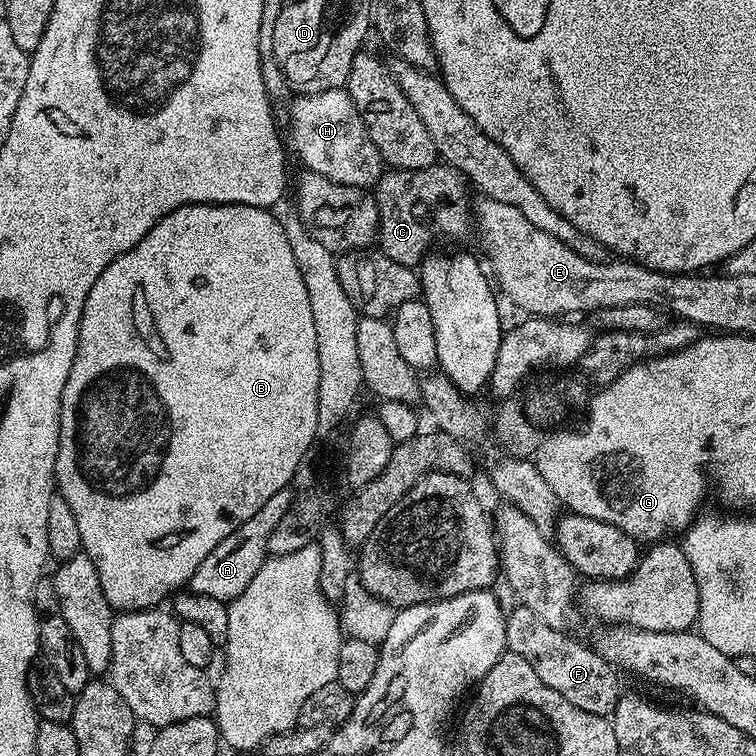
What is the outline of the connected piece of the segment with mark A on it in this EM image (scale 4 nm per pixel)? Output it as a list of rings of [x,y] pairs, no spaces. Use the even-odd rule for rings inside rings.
[[[291,487],[278,490],[278,494],[274,494],[260,507],[258,514],[254,514],[247,522],[242,522],[242,526],[238,526],[238,530],[234,530],[234,534],[230,534],[225,540],[218,542],[218,546],[214,546],[214,550],[210,550],[210,554],[206,554],[206,558],[202,558],[202,566],[198,566],[198,570],[194,570],[190,581],[191,591],[202,594],[206,598],[218,598],[225,602],[238,598],[238,594],[242,594],[242,590],[246,590],[246,586],[250,586],[254,574],[258,574],[258,570],[268,559],[270,534],[278,526],[278,522],[282,522],[282,514],[286,514],[286,510],[290,510],[293,495]]]

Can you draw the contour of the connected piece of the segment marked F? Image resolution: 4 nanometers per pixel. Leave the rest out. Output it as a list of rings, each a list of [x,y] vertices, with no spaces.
[[[516,606],[504,617],[506,626],[507,651],[518,654],[534,666],[534,674],[550,686],[550,690],[558,690],[566,702],[574,702],[578,710],[590,710],[590,714],[611,717],[616,711],[616,704],[620,701],[622,689],[616,681],[617,669],[609,664],[595,647],[579,644],[571,640],[567,631],[546,626],[530,611],[529,608]]]

